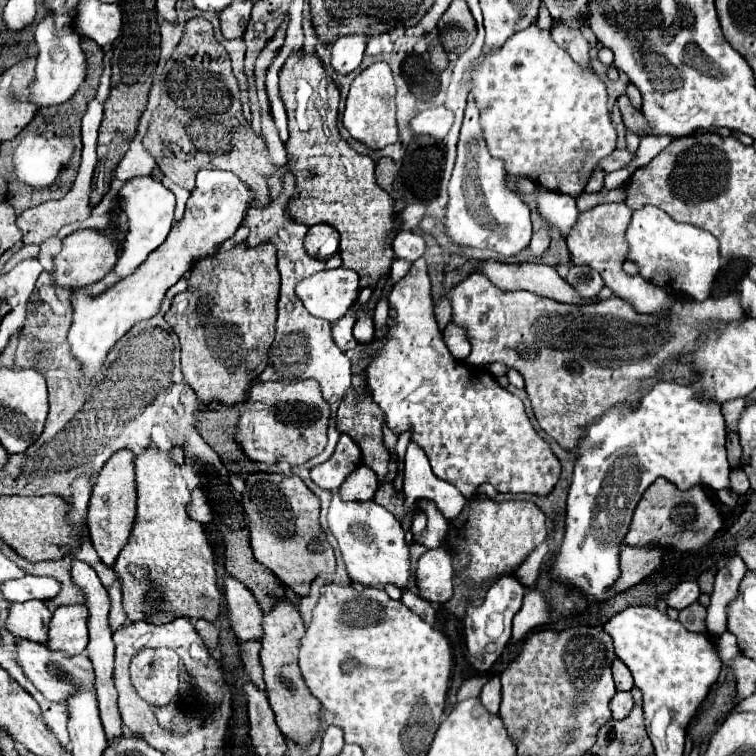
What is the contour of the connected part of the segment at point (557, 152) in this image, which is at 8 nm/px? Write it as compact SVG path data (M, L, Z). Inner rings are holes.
M531 24L523 32L515 32L501 50L477 58L469 72L467 88L481 110L487 148L495 158L505 162L511 176L529 176L547 190L577 198L585 192L589 176L597 168L599 160L615 150L617 134L607 110L605 84L593 70L583 70L573 62L571 56L551 40L551 34L539 30L537 24Z

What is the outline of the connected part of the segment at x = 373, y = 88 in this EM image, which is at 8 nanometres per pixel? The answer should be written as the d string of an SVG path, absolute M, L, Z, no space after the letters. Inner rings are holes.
M375 62L367 70L357 74L347 96L343 126L357 142L365 144L371 150L383 150L385 146L395 144L399 140L395 120L395 80L387 62Z

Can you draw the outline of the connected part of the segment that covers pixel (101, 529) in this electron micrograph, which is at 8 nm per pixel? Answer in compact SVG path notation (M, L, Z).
M119 450L115 452L103 470L97 476L97 482L93 486L91 502L89 502L89 512L87 512L87 528L89 528L89 538L99 554L99 558L107 564L113 566L119 552L123 550L125 542L129 540L129 534L133 530L133 522L137 518L137 480L135 480L135 466L133 466L135 454L131 450Z

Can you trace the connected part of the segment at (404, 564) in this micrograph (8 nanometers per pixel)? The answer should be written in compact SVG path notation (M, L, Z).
M333 494L329 506L329 528L337 538L339 550L347 564L347 572L353 582L373 588L383 588L395 584L401 590L409 588L411 580L411 554L405 542L405 532L401 522L383 506L373 500L367 502L343 502L339 494Z

